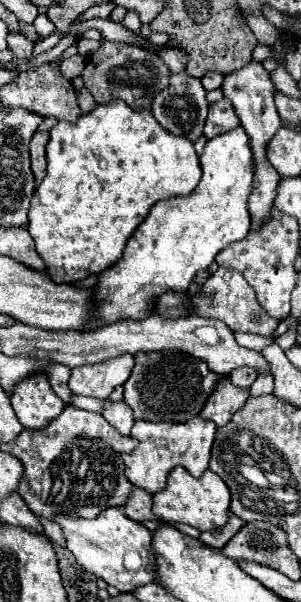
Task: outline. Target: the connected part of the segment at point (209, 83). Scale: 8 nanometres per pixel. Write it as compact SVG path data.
M208 72L204 78L202 78L202 86L204 86L204 90L214 90L214 88L220 88L222 86L222 80L224 80L224 76L222 74L216 74L216 72Z

